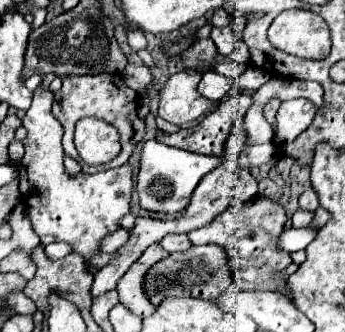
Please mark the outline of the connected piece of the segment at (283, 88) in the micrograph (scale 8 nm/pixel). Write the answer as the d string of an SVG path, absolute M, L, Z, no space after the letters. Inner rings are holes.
M270 78L252 94L252 106L246 114L262 114L262 108L272 100L292 100L292 98L308 98L322 108L322 86L318 82L302 82L302 80L288 80L288 78Z

